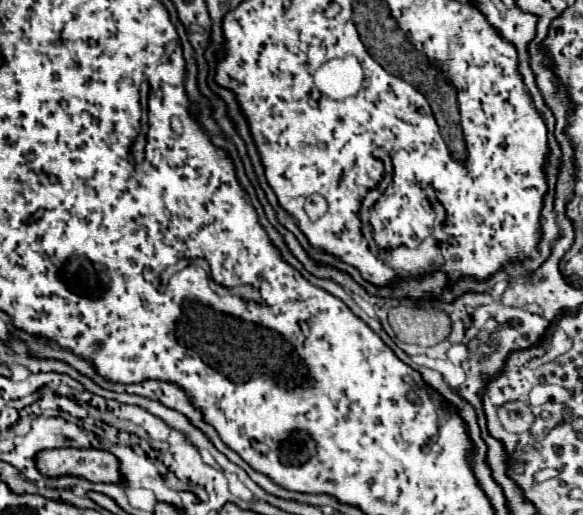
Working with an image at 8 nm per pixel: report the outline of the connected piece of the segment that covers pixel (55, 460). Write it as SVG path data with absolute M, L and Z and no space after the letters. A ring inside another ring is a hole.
M49 449L37 455L37 469L47 477L77 475L95 483L123 483L121 461L103 449Z

